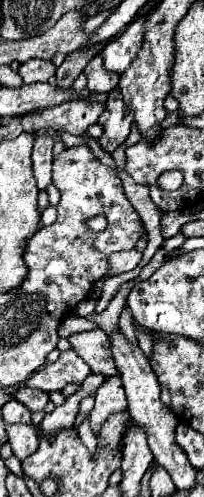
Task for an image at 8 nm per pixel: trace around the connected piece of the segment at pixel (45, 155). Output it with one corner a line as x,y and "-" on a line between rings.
43,134
37,136
33,146
33,172
39,182
39,190
47,190
47,186
51,184
51,162
53,162
51,146
53,140

